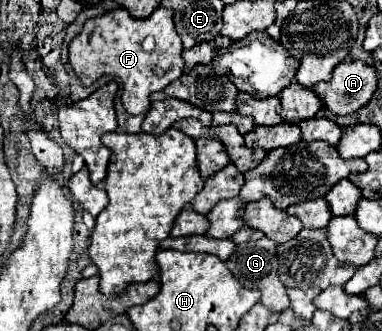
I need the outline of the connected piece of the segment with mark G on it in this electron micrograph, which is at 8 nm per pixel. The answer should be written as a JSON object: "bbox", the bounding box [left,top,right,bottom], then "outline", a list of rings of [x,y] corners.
{"bbox":[228,239,290,313],"outline":[[[260,239],[260,241],[248,241],[248,243],[242,243],[236,247],[234,255],[228,259],[228,269],[232,271],[232,275],[244,283],[246,287],[250,289],[258,289],[262,293],[262,305],[268,307],[270,311],[276,311],[276,313],[282,313],[284,309],[290,307],[290,299],[286,295],[286,287],[280,283],[278,279],[278,261],[276,261],[276,243],[272,239]]]}

